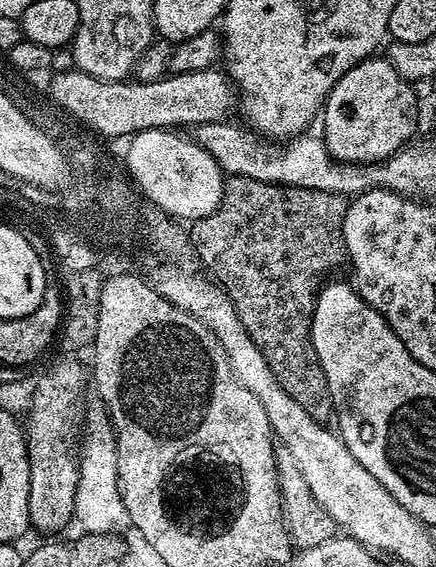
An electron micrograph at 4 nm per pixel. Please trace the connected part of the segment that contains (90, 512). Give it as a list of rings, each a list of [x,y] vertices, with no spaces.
[[[90,405],[83,418],[83,441],[79,446],[79,482],[73,517],[87,534],[112,534],[130,521],[125,500],[117,485],[117,436],[104,405]]]

